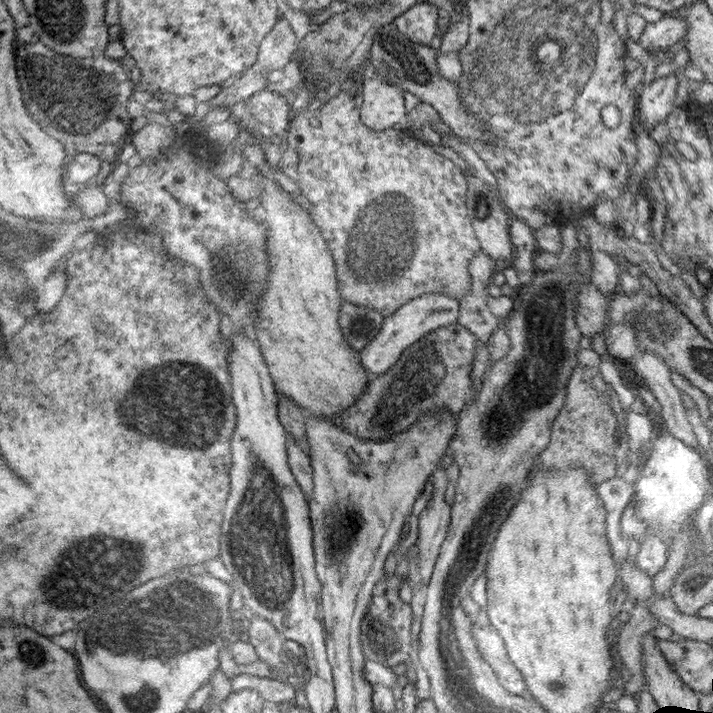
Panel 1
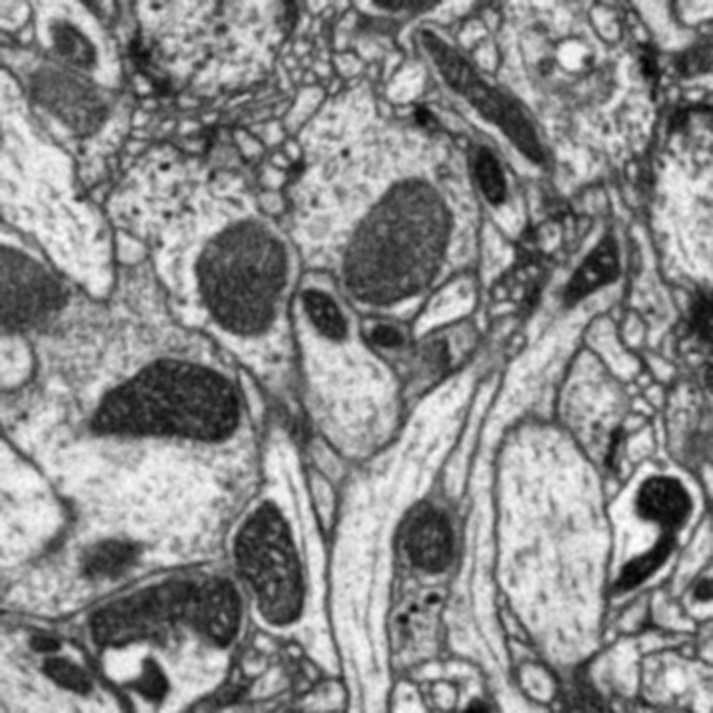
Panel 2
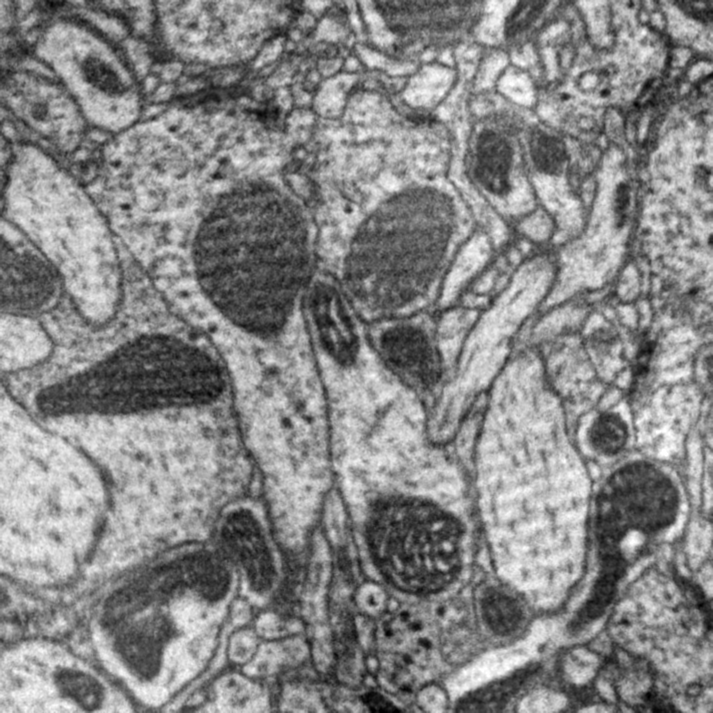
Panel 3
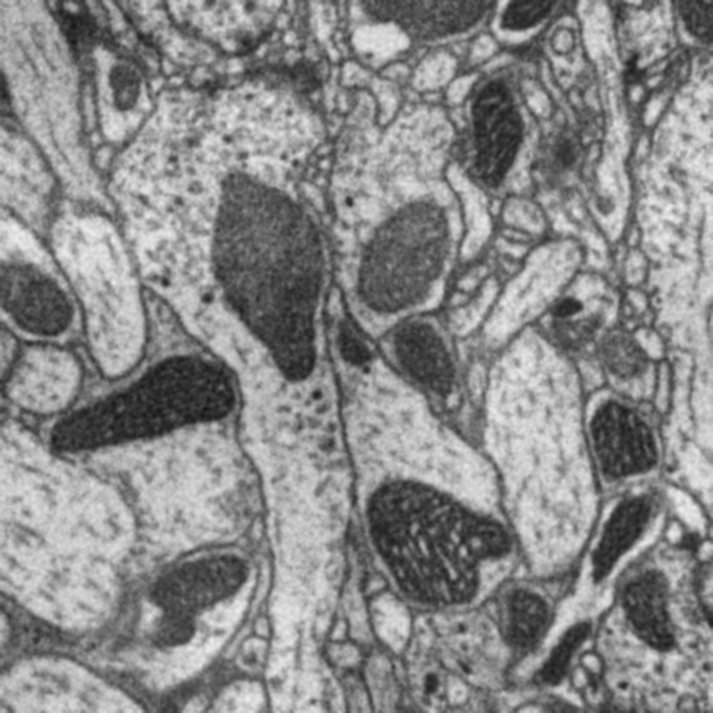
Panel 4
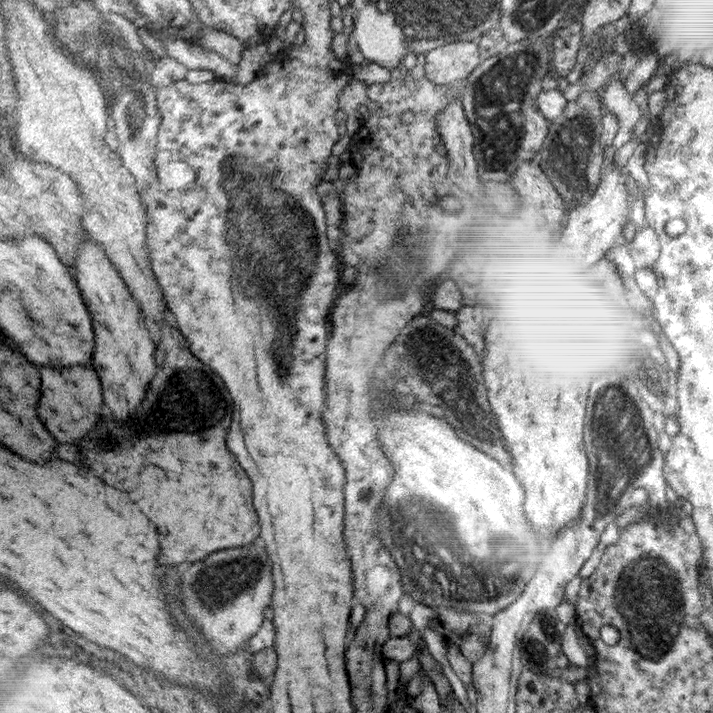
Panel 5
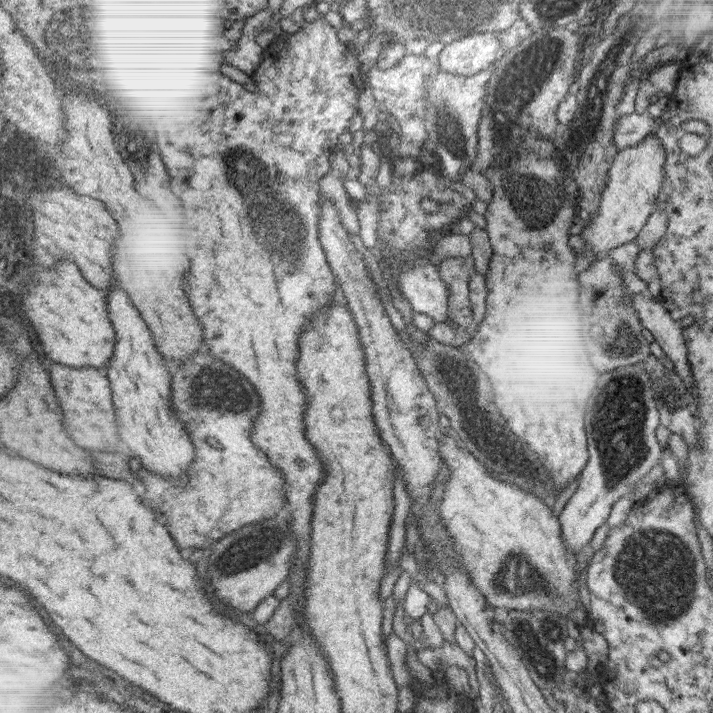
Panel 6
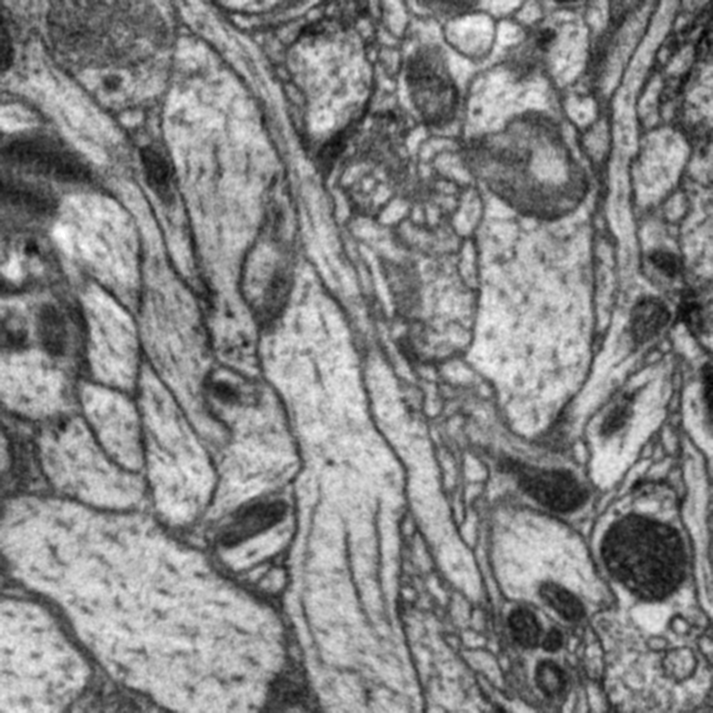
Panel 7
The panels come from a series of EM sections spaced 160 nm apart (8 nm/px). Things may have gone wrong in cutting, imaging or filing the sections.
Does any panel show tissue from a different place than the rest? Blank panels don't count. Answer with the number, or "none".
none

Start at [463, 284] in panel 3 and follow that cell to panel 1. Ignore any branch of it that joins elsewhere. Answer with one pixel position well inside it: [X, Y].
[422, 316]

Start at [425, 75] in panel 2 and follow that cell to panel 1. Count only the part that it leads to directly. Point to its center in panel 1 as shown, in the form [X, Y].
[383, 105]

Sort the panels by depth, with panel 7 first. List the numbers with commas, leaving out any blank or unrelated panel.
7, 6, 5, 4, 3, 2, 1

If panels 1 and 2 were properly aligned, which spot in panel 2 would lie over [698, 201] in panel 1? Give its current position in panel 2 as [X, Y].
[711, 213]

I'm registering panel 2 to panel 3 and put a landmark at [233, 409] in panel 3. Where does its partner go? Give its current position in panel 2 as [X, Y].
[252, 425]

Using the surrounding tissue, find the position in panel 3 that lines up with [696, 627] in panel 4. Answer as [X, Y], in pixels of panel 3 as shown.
[703, 622]

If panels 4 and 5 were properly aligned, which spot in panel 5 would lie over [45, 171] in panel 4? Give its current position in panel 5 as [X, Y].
[41, 173]

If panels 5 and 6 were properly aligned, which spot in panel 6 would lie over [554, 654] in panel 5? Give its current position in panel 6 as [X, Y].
[553, 646]

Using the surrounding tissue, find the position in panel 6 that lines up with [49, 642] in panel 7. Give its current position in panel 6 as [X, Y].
[48, 629]

